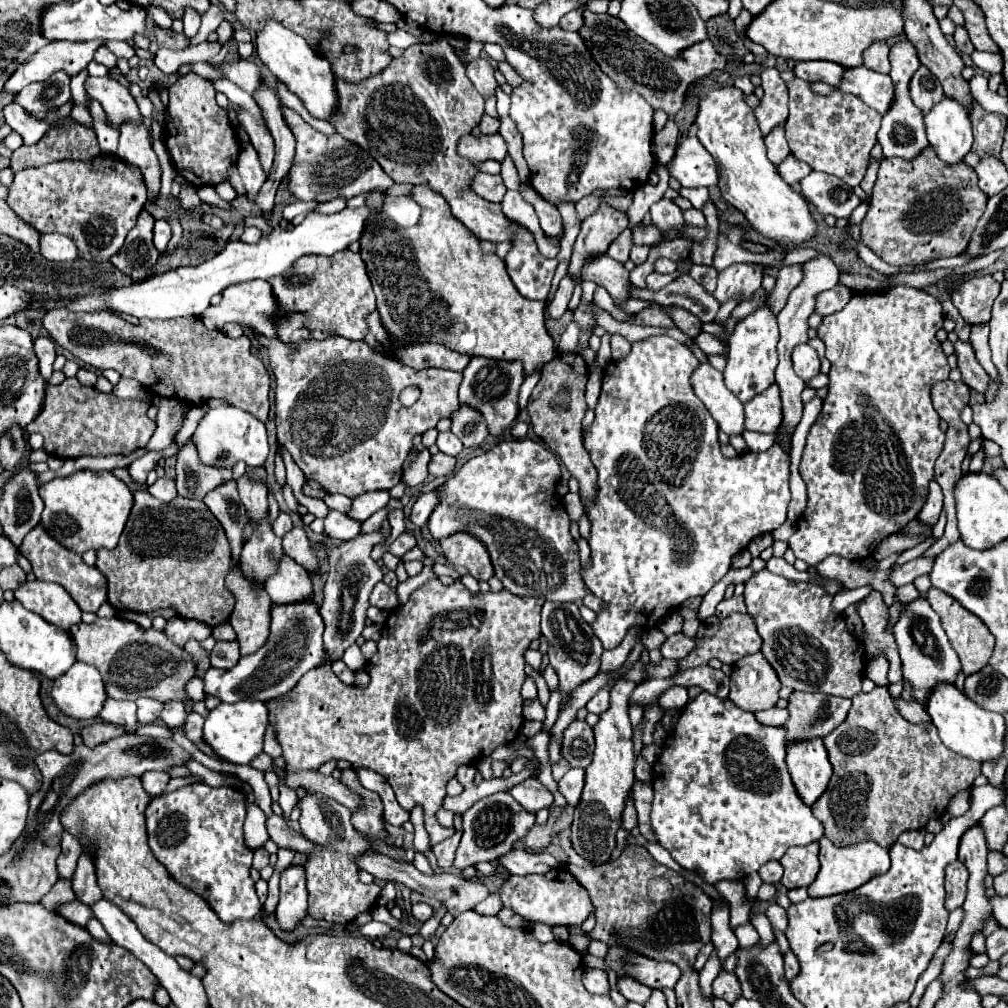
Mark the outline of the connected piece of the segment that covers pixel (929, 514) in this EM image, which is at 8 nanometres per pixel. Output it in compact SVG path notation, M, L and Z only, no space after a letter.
M932 480L931 484L929 484L929 496L927 496L925 506L923 506L923 510L919 512L917 518L919 518L923 524L933 526L933 524L939 520L939 514L941 514L942 510L943 492L939 484Z

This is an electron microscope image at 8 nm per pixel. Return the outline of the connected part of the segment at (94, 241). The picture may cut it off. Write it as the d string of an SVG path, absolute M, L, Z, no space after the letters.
M99 154L87 162L59 160L17 172L7 204L39 232L57 232L75 240L81 258L105 262L121 250L145 200L139 166L127 164L117 154Z

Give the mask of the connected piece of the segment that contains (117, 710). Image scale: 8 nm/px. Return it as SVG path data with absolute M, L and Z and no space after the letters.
M107 698L99 718L103 722L115 724L115 726L123 726L127 732L135 732L137 728L137 718L135 718L135 702L127 702L127 700L113 700Z

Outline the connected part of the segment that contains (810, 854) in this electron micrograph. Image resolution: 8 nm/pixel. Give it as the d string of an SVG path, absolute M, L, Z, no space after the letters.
M813 842L809 846L789 848L779 862L785 868L785 874L781 878L781 884L785 888L791 890L809 886L815 882L815 876L819 872L819 844Z

